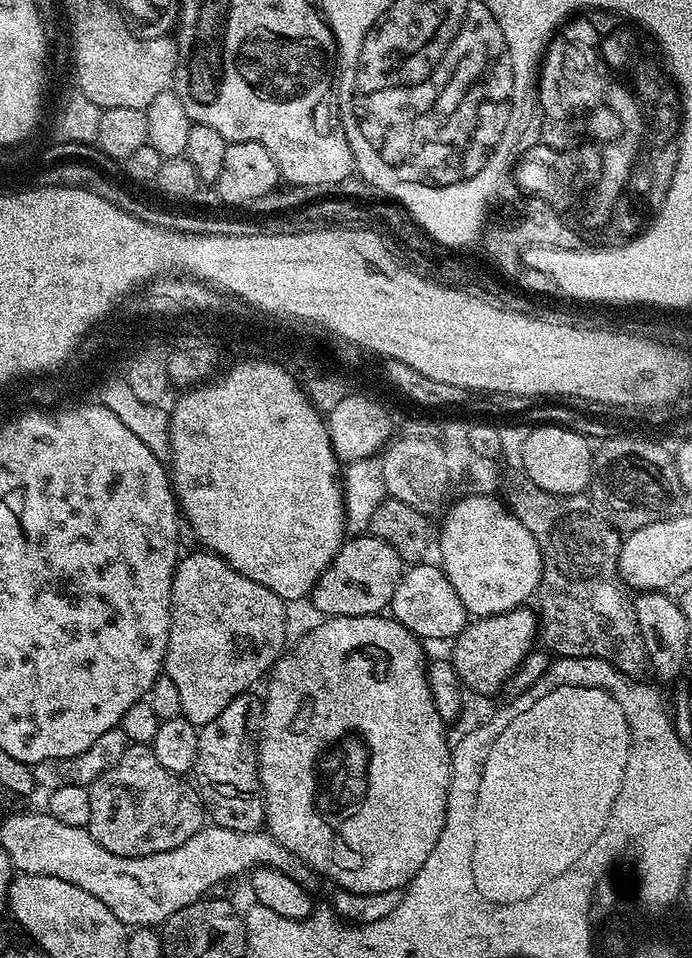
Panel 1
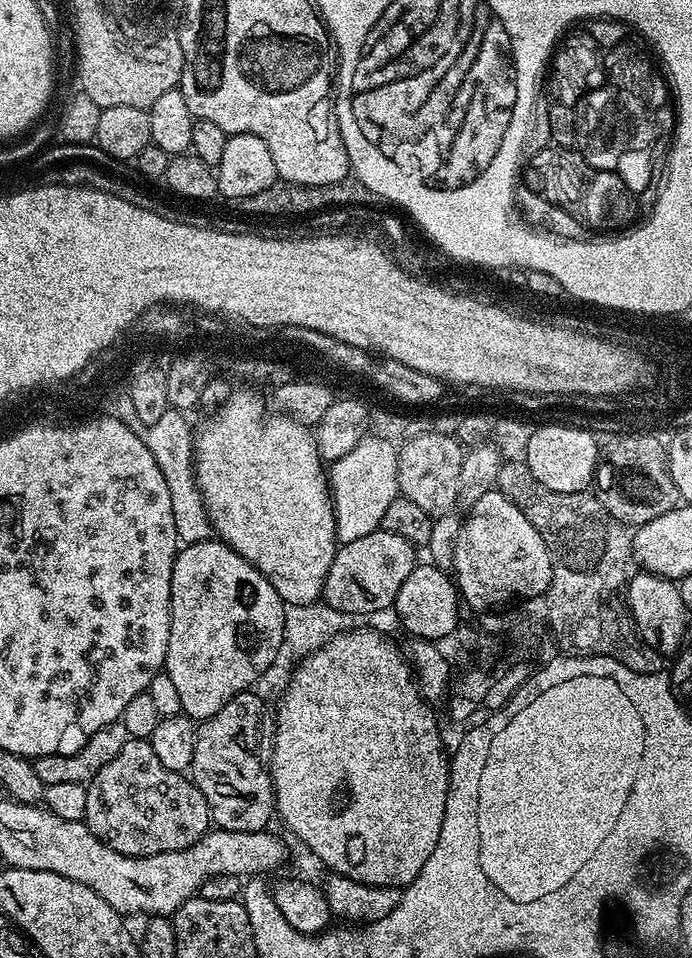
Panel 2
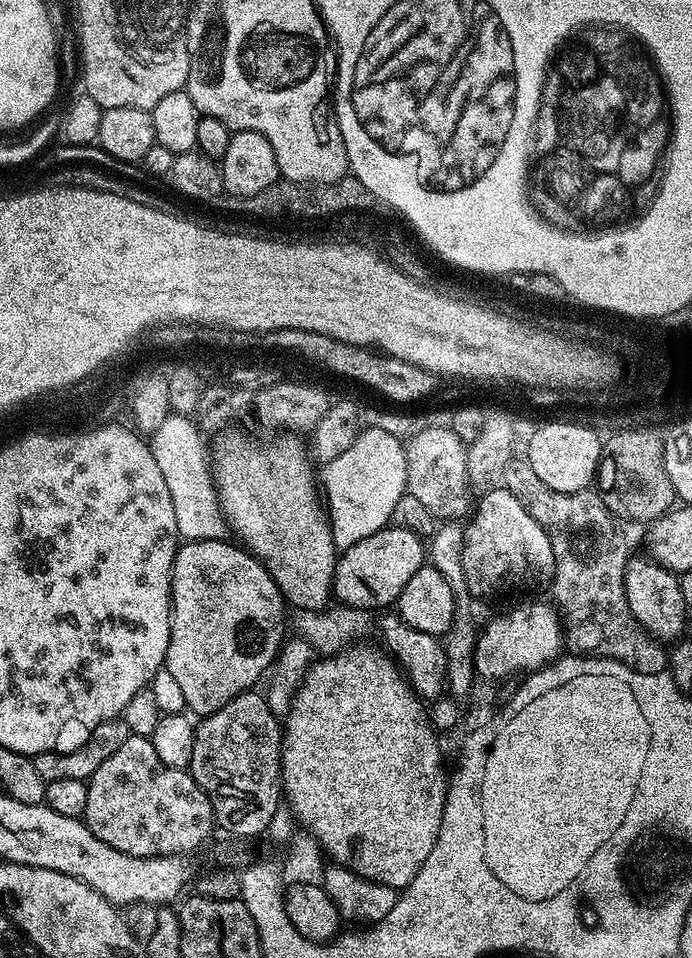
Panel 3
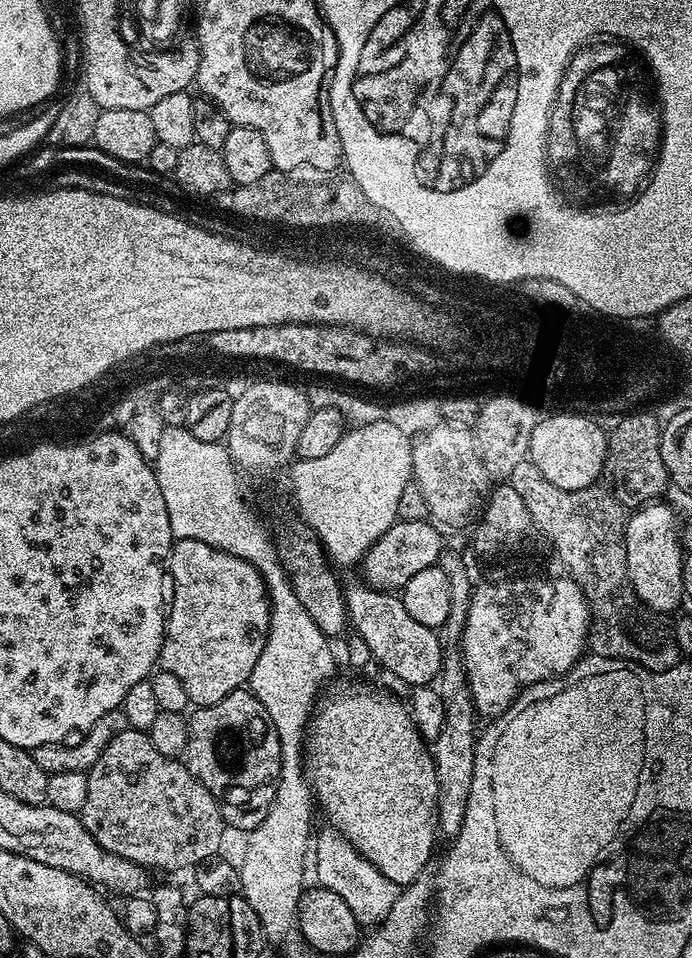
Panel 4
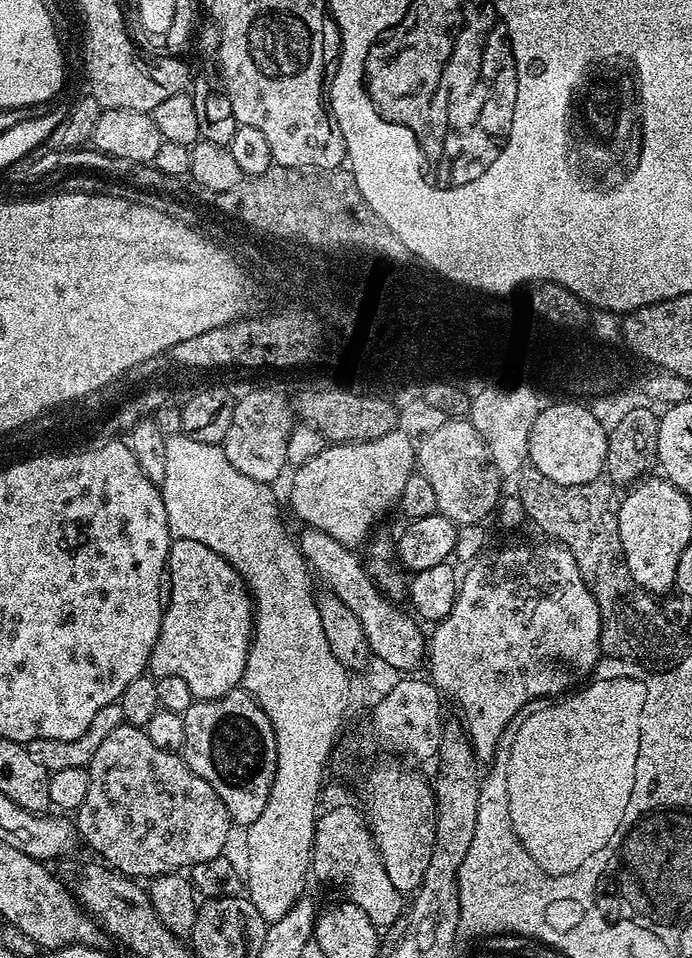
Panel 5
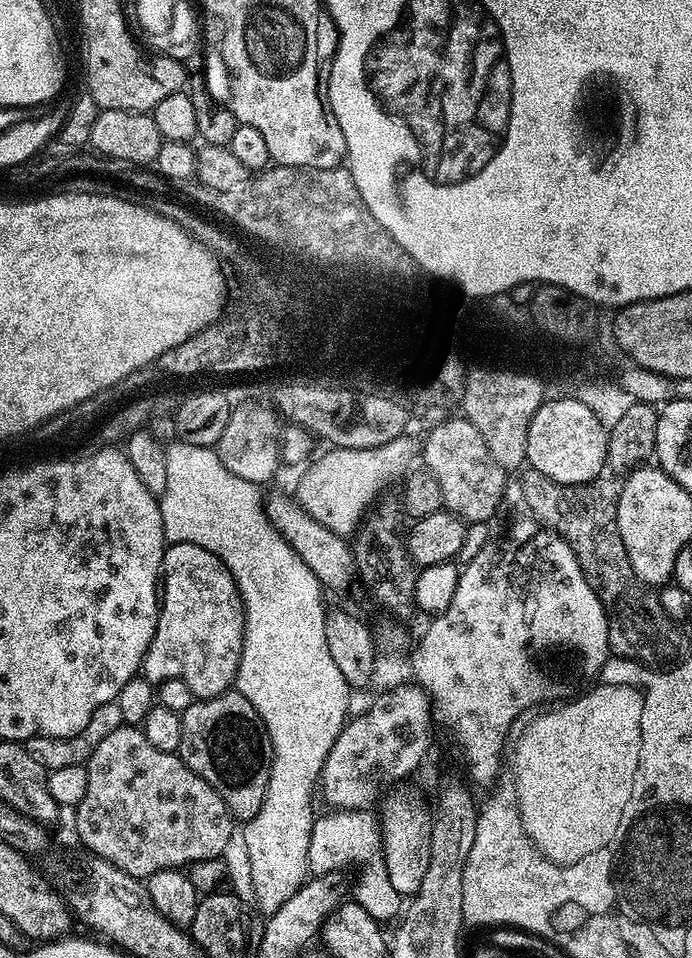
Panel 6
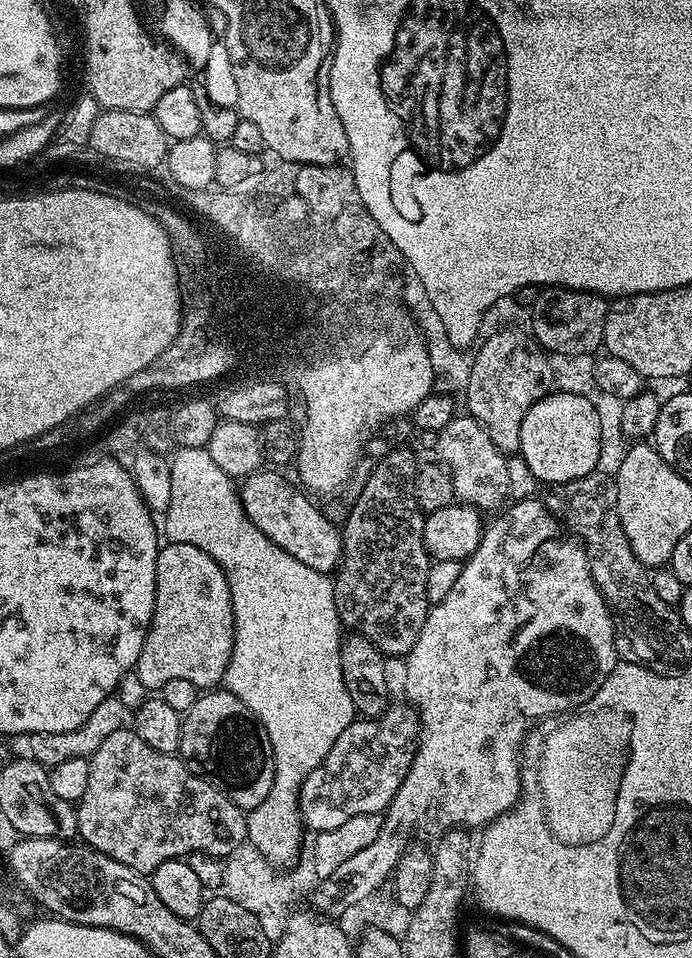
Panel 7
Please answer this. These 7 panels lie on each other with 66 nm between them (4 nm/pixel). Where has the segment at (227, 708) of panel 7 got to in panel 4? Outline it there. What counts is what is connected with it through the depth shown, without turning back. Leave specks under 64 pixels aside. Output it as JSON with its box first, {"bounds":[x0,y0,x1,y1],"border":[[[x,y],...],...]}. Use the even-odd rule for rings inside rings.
{"bounds":[183,690,280,834],"border":[[[248,690],[231,692],[222,698],[222,702],[205,708],[197,707],[195,711],[188,720],[188,745],[183,755],[190,774],[194,774],[194,778],[198,778],[198,782],[202,782],[202,786],[214,794],[225,825],[237,827],[241,834],[252,832],[262,822],[262,818],[266,818],[280,781],[278,730],[274,730],[274,722],[270,722],[266,706],[262,706],[262,702],[258,702],[258,698]]]}

